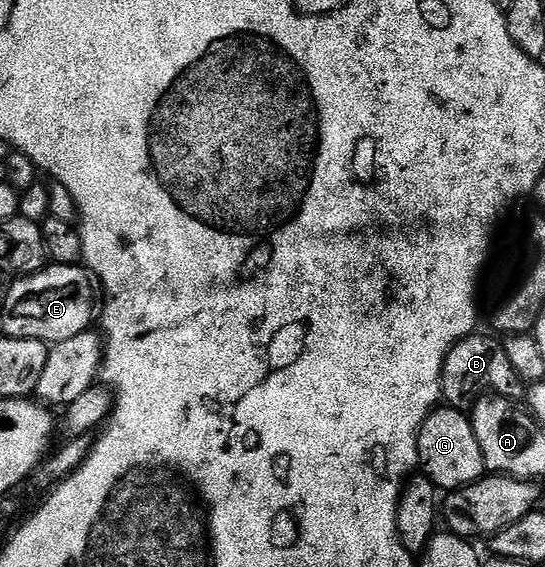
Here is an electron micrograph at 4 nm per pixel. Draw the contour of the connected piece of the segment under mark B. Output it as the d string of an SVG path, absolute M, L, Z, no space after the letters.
M476 333L467 335L449 353L443 362L441 385L442 402L448 407L455 407L464 413L470 412L478 399L484 395L503 395L506 399L522 400L525 395L525 384L517 377L502 342L498 338L490 339L487 335Z

